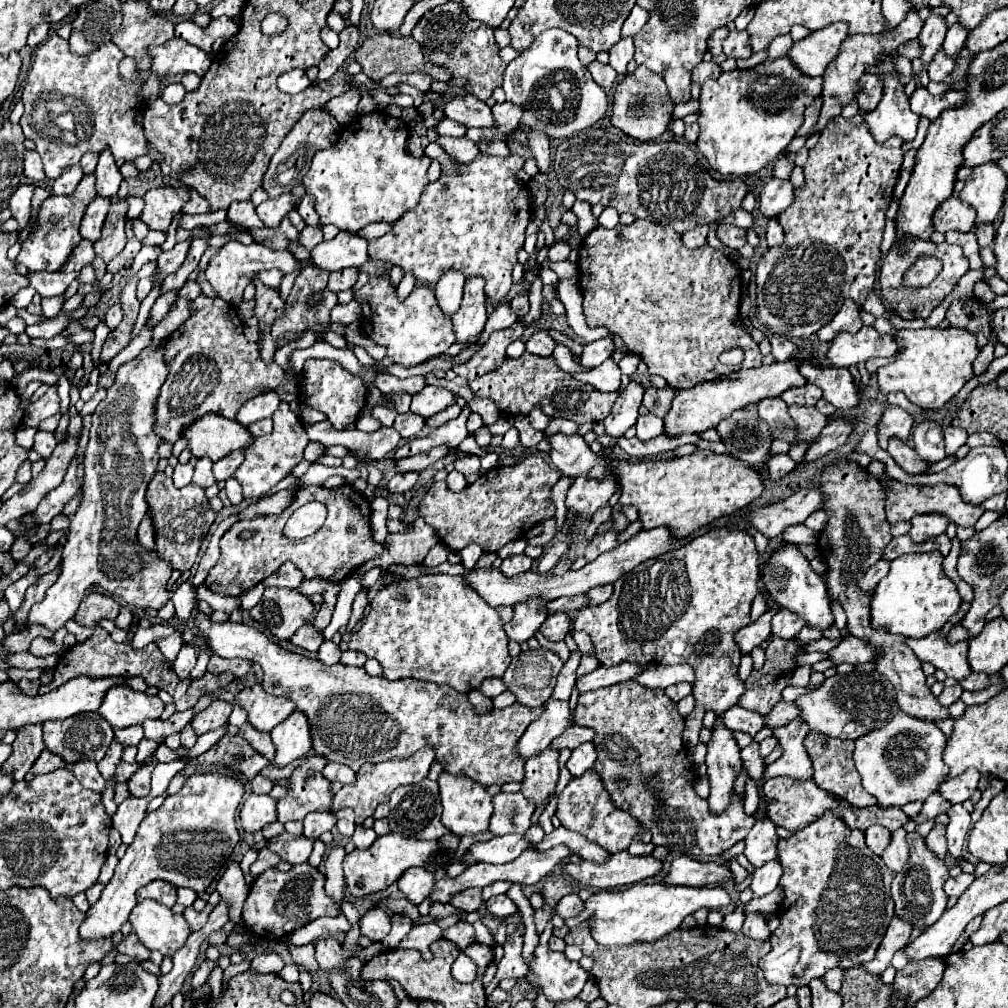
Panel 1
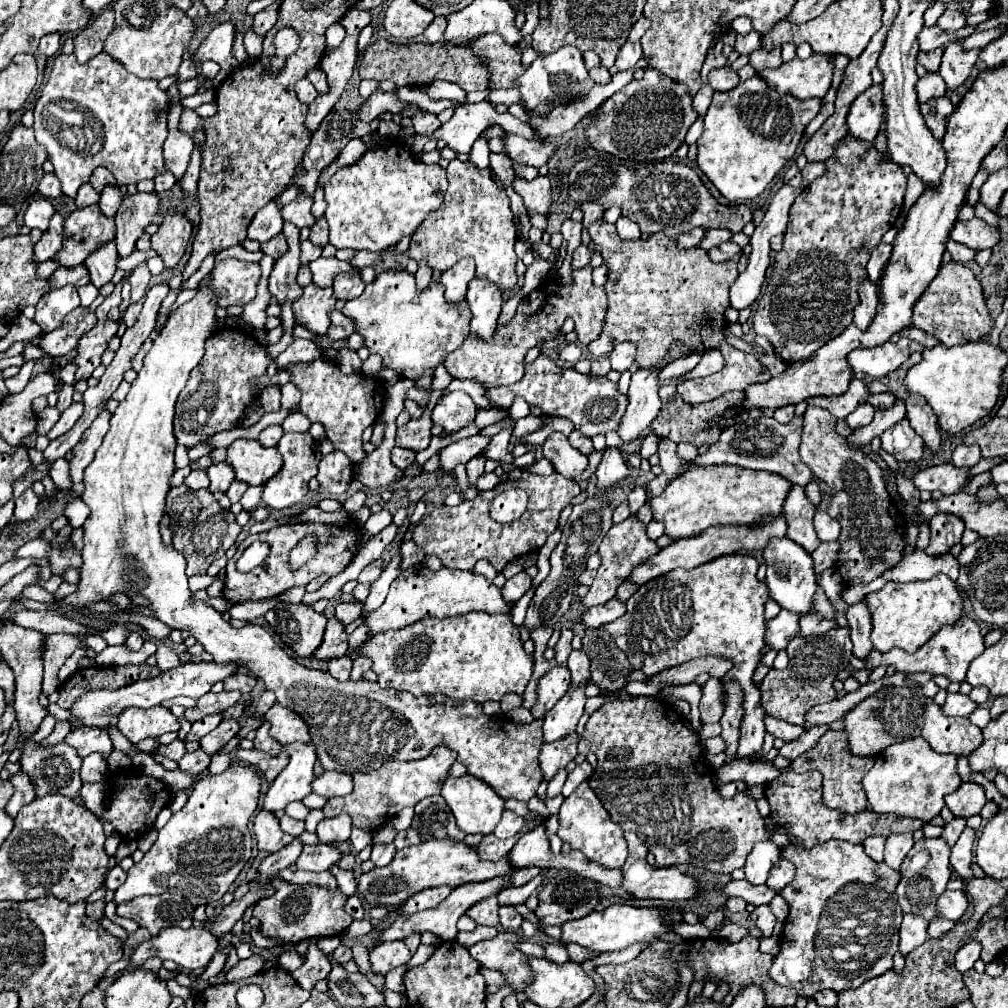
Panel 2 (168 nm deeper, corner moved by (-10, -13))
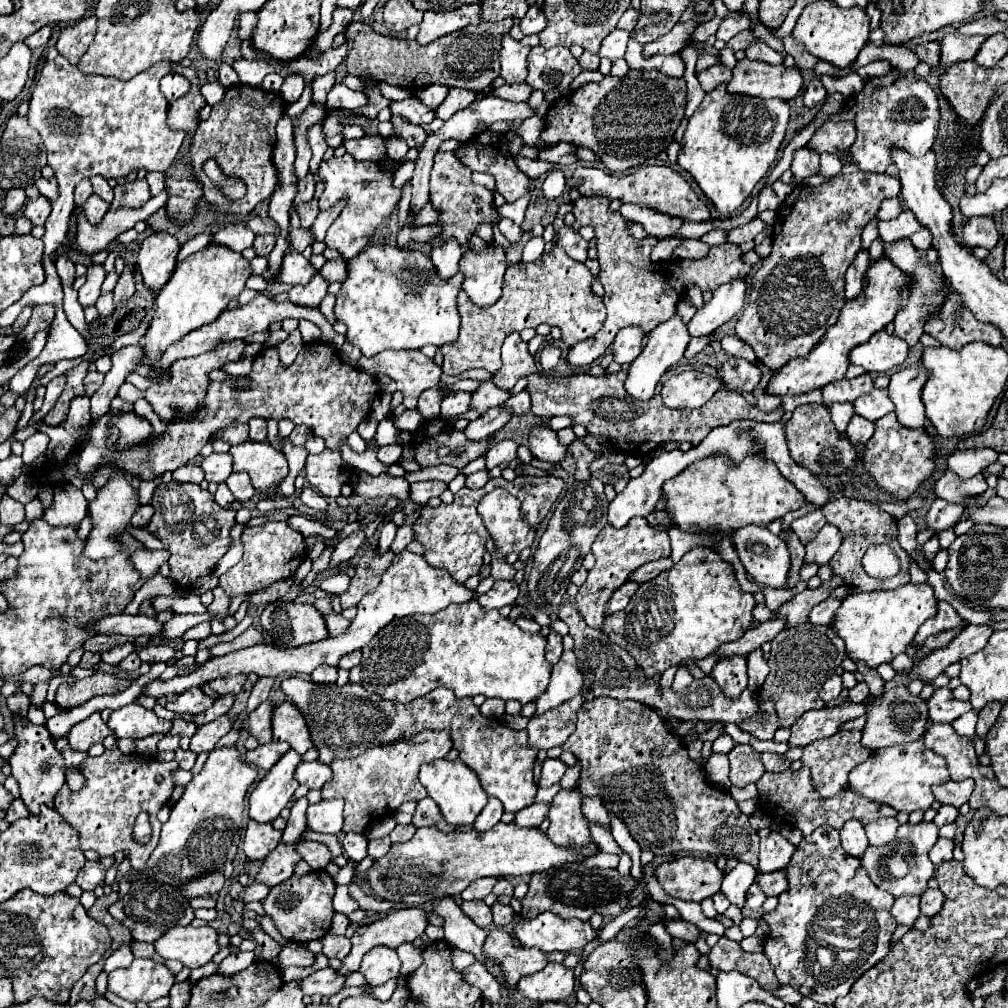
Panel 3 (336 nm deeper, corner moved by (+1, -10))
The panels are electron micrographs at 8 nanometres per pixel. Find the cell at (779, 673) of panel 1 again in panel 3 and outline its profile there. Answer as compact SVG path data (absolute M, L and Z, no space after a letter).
M804 623L778 633L778 637L772 641L772 651L768 659L770 673L760 687L760 697L772 699L780 727L790 727L802 713L810 709L822 709L826 705L820 699L818 691L822 689L824 681L836 673L836 667L842 663L844 657L844 641L832 625L820 627Z

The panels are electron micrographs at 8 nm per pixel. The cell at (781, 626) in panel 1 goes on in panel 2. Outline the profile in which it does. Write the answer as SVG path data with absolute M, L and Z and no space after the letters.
M811 612L807 616L801 616L801 634L799 636L819 636L819 634L825 634L827 630L835 628L837 622L831 618L823 618L821 614L817 612Z

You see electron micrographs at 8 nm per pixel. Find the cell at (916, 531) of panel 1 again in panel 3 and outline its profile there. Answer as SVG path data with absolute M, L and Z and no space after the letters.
M934 499L934 503L928 509L928 515L926 515L926 525L930 531L940 533L944 529L952 529L958 523L958 519L962 517L962 513L964 513L962 505L948 503L944 499Z

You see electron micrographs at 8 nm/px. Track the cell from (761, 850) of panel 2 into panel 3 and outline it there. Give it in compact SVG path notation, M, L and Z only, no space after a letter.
M738 863L732 871L728 871L724 875L724 881L722 881L722 893L730 899L730 903L736 903L740 909L744 905L744 897L746 897L746 891L748 887L752 885L756 877L756 869L748 863Z

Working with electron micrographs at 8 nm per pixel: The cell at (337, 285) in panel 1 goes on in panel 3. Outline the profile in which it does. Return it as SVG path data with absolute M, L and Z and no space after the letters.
M336 259L336 261L328 261L322 269L320 269L322 277L328 281L328 283L344 283L346 277L348 277L348 269L346 269L346 263L342 259Z

